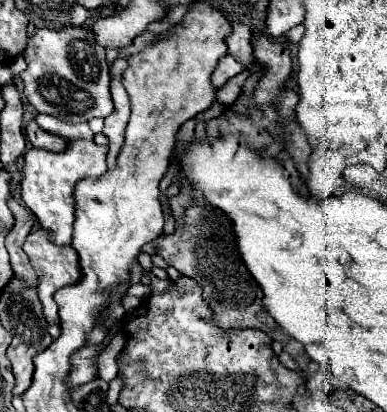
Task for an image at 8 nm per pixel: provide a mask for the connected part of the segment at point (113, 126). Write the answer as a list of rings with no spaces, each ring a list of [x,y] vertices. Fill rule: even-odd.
[[[119,57],[111,63],[111,97],[115,103],[115,111],[105,119],[103,133],[109,139],[109,153],[107,153],[107,165],[109,169],[115,167],[115,157],[123,145],[125,125],[129,121],[131,103],[127,97],[127,91],[123,87],[123,73],[127,69],[127,57]]]

